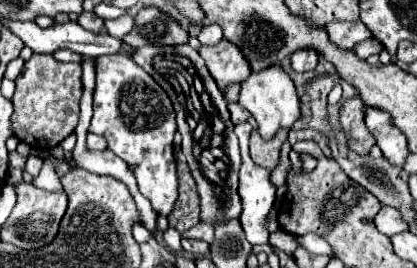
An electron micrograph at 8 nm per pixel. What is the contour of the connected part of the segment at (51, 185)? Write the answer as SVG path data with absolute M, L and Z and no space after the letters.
M46 160L44 162L44 166L42 166L42 170L40 170L40 174L36 176L36 178L32 178L32 182L30 182L32 186L36 186L36 188L42 188L42 190L62 190L62 184L60 184L60 176L56 174L56 170L54 170L54 164L50 162L50 160Z

